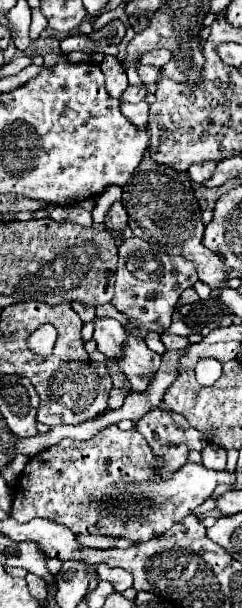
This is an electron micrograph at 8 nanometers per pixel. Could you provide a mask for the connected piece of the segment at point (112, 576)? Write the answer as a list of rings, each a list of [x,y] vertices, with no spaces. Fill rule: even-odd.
[[[99,564],[99,566],[97,566],[97,574],[99,574],[101,580],[111,582],[117,592],[123,592],[123,590],[127,590],[127,588],[133,586],[133,578],[131,578],[131,574],[125,572],[125,570],[117,570],[117,568],[111,568],[111,566],[107,566],[107,564]]]

